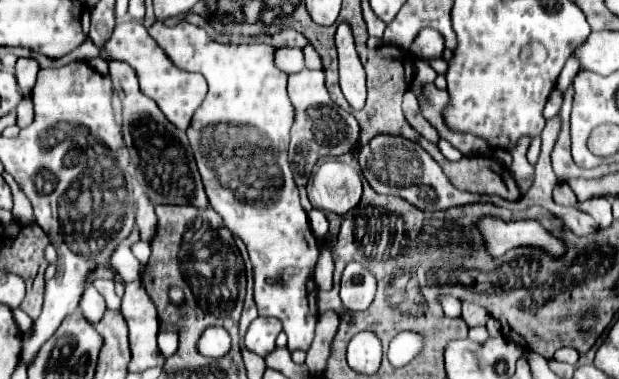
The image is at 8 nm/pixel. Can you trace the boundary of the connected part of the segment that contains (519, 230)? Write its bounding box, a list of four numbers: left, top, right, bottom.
[479,217,565,257]

